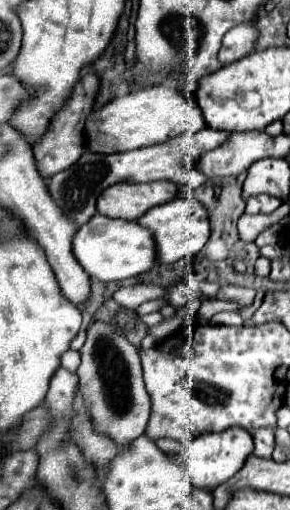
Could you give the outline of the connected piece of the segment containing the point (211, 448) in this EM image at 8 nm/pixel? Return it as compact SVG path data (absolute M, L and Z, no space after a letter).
M229 427L227 431L195 437L187 447L183 447L183 453L177 453L177 457L173 457L173 459L179 461L187 469L187 473L195 485L213 489L217 485L229 481L243 467L247 455L251 455L251 453L253 453L251 431L243 431L243 427Z

